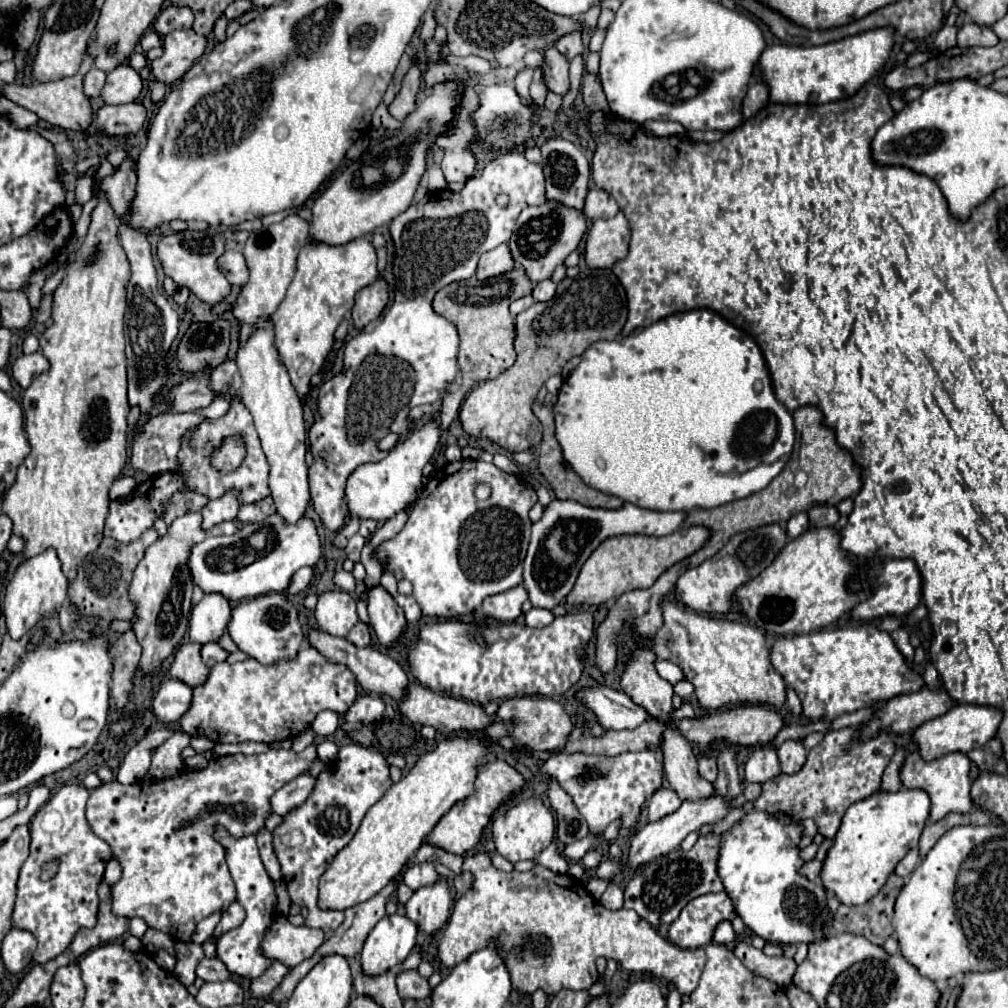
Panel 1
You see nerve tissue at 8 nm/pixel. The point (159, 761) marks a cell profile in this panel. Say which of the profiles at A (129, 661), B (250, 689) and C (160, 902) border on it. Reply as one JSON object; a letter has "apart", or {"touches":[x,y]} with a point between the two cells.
{"A":"apart","B":{"touches":[185,732]},"C":{"touches":[165,778]}}

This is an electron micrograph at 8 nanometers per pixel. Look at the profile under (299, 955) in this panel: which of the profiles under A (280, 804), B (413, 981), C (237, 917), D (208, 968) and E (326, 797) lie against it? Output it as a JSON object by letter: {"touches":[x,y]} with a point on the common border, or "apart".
{"A":"apart","B":"apart","C":"apart","D":"apart","E":{"touches":[316,928]}}

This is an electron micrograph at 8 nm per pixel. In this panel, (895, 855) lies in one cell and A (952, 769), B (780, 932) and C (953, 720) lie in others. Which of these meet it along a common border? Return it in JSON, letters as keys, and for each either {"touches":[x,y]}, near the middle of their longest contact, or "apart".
{"A":{"touches":[928,797]},"B":{"touches":[822,884]},"C":"apart"}

